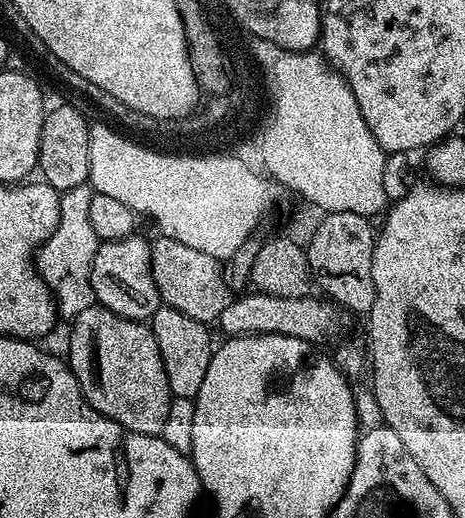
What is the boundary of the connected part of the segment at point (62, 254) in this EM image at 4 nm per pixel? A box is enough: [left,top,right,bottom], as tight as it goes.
[36,186,100,318]

